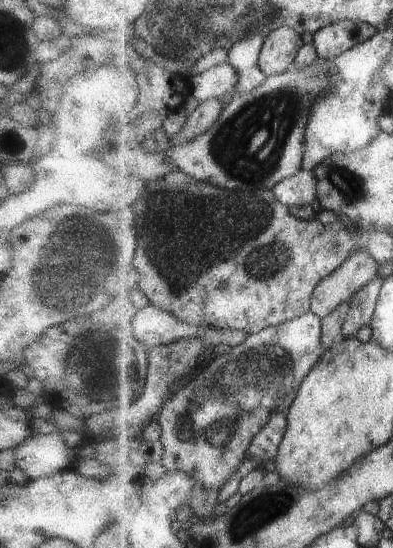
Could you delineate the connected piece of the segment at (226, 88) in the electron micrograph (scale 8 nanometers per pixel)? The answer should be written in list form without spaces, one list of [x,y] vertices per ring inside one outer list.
[[[224,61],[216,67],[198,73],[198,75],[190,78],[189,82],[192,88],[192,97],[198,102],[208,99],[216,99],[230,95],[230,102],[234,96],[234,89],[238,85],[238,73],[236,69]]]

